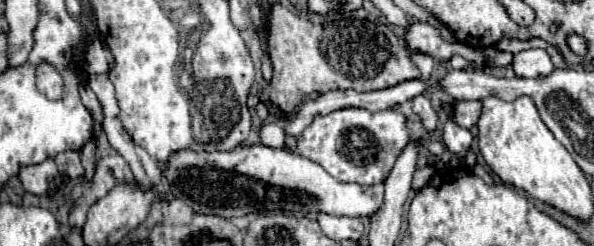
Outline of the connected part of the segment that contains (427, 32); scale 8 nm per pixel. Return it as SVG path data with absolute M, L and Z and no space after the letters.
M420 21L412 23L408 27L408 33L406 33L406 43L408 47L416 49L416 51L422 51L422 53L428 53L432 55L434 59L440 57L440 59L450 59L452 55L462 55L462 57L482 57L478 49L472 49L464 43L446 43L438 29L430 27L430 25L424 25Z

